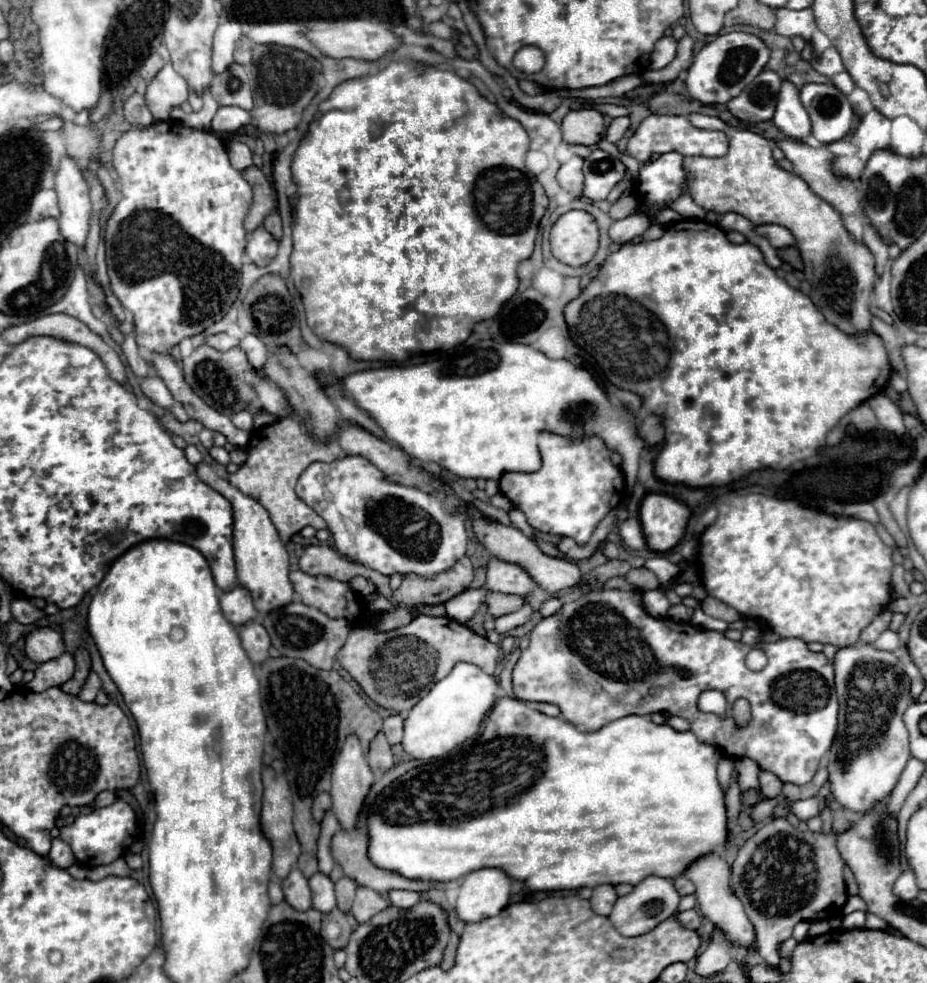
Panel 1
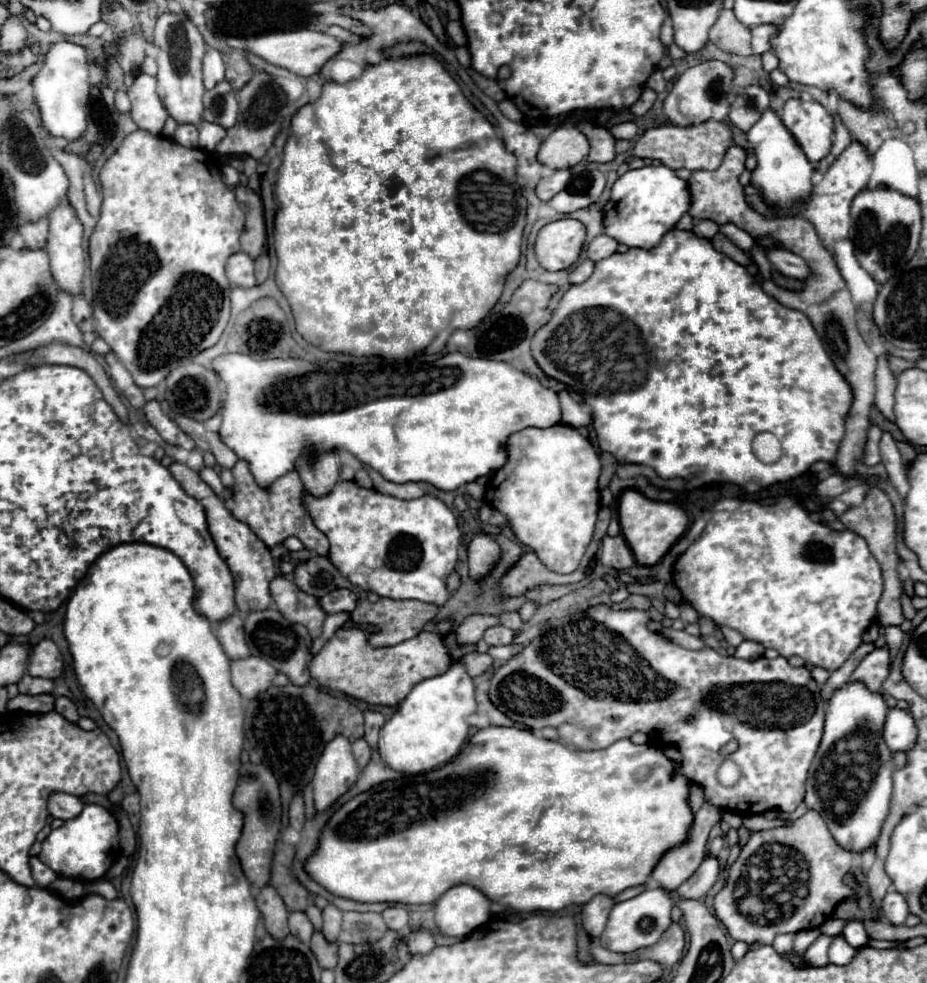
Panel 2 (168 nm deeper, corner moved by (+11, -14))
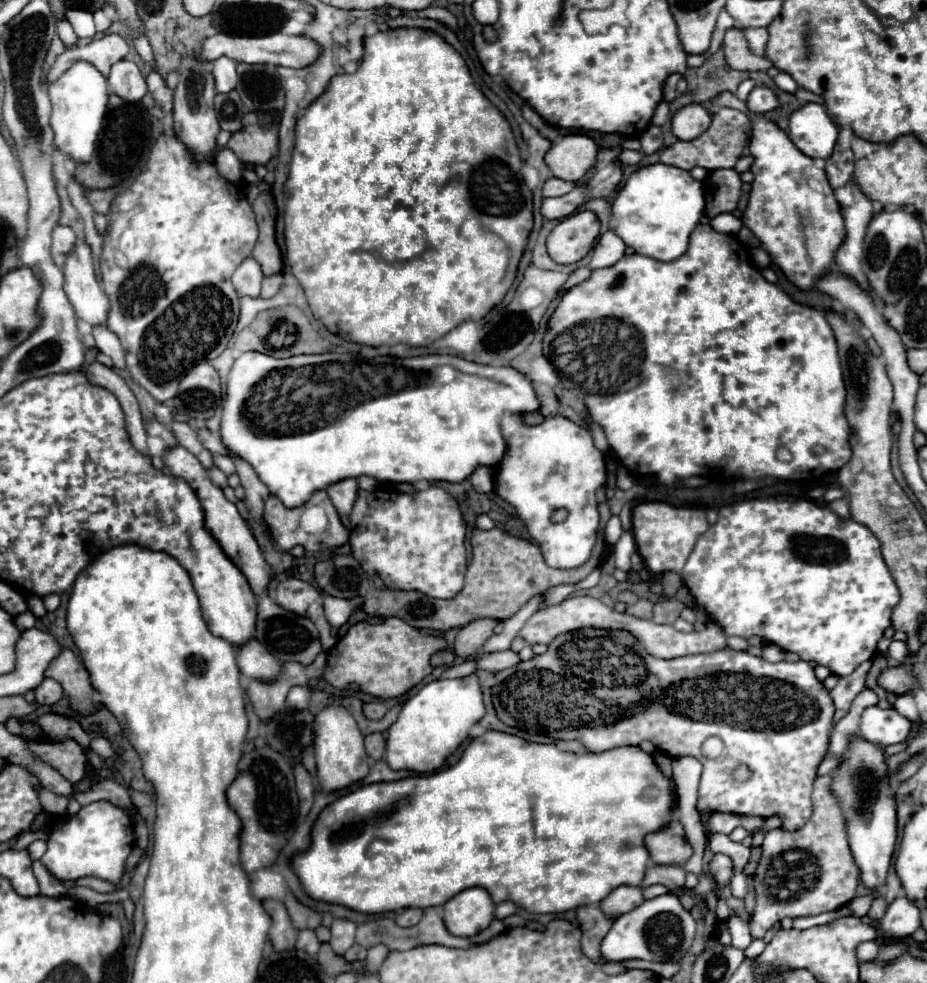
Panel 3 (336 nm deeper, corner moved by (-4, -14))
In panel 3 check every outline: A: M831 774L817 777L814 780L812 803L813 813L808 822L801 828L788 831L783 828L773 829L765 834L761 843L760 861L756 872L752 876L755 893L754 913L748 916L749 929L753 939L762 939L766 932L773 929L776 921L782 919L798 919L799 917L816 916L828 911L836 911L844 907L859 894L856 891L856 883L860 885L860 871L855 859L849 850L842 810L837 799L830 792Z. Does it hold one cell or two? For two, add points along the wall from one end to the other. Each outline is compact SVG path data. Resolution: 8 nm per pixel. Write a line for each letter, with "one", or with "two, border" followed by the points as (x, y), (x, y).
A: one

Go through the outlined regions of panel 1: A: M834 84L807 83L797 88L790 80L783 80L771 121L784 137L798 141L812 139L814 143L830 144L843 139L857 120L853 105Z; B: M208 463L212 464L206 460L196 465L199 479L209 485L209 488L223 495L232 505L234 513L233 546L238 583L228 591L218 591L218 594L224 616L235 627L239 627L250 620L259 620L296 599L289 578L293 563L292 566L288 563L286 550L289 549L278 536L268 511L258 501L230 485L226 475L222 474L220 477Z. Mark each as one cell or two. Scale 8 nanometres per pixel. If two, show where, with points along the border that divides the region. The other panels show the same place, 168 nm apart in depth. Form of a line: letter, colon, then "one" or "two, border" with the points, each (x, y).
A: two, border (800, 88), (800, 102), (809, 118), (811, 136)
B: two, border (238, 584), (241, 584), (251, 594), (253, 605), (260, 617)

